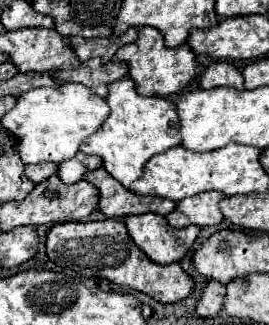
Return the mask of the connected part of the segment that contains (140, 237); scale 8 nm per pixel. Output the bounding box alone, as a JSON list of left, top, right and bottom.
[124,214,200,264]

